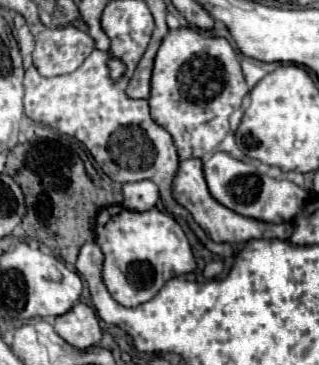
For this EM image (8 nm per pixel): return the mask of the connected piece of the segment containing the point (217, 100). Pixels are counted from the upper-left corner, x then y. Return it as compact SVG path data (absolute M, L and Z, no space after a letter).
M186 27L170 31L156 53L148 97L150 115L172 135L180 161L200 159L226 137L228 119L248 91L232 45L224 37L210 37Z

